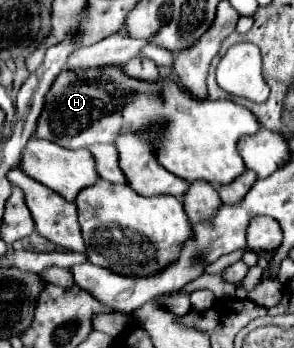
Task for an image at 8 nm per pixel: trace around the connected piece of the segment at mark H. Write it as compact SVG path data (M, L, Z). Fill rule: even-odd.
M105 68L91 80L63 70L49 90L35 136L77 150L89 148L91 144L111 144L121 132L137 132L149 124L161 124L165 128L161 148L163 166L169 172L187 182L205 180L221 186L231 184L247 172L247 166L237 152L237 142L243 136L257 134L261 128L253 112L231 100L193 100L177 84L139 82L119 68Z

